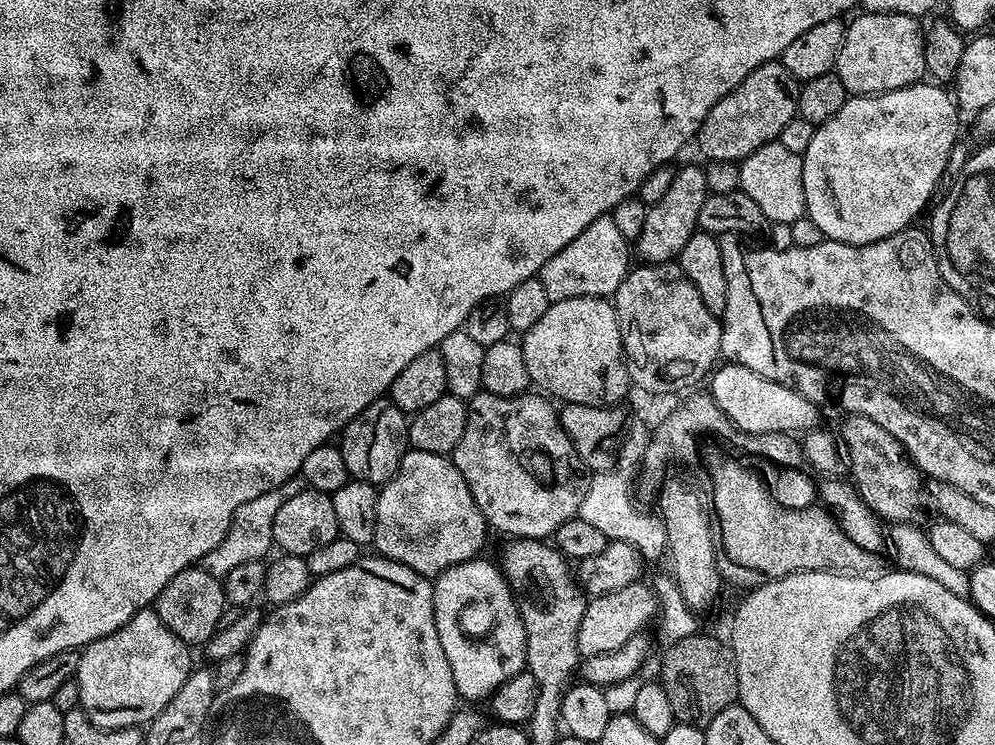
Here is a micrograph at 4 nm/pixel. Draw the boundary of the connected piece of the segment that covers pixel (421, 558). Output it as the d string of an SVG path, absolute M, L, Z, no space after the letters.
M412 448L402 458L396 473L376 493L375 551L387 560L410 566L410 570L423 576L436 578L448 568L477 559L483 553L480 551L483 550L488 535L488 523L474 502L474 494L470 494L470 486L466 486L466 478L462 478L458 466L454 466L448 456L426 454Z

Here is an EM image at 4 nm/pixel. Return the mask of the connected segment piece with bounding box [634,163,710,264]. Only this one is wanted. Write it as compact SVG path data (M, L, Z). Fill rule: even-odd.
M698 163L688 164L676 172L674 182L670 182L670 190L662 200L651 205L646 214L646 226L642 226L642 234L634 241L634 248L640 251L640 260L649 264L667 264L675 261L680 255L682 246L690 242L690 238L698 230L698 210L702 210L702 202L710 195L706 186L706 174Z

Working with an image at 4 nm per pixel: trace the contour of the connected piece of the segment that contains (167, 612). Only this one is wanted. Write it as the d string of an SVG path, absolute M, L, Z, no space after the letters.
M202 566L187 568L170 578L170 582L166 582L166 586L158 594L154 605L158 618L162 618L166 627L189 646L207 645L225 619L224 608L226 609L226 601L221 577L210 575Z

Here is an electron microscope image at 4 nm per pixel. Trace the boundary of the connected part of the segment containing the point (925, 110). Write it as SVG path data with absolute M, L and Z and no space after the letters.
M924 83L877 92L874 96L849 95L842 110L817 127L803 154L802 186L806 190L806 214L825 238L843 244L885 240L904 231L924 207L927 209L933 203L940 179L945 176L950 150L954 150L954 142L961 135L961 113L955 99L949 93L947 96L941 85Z

